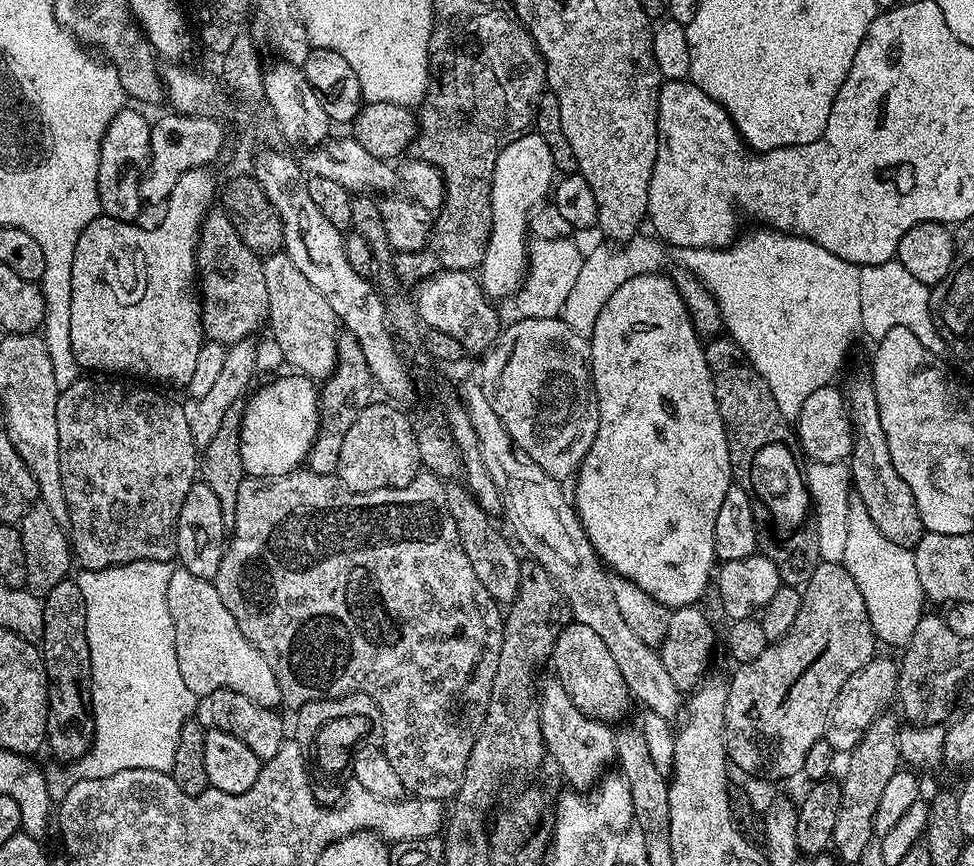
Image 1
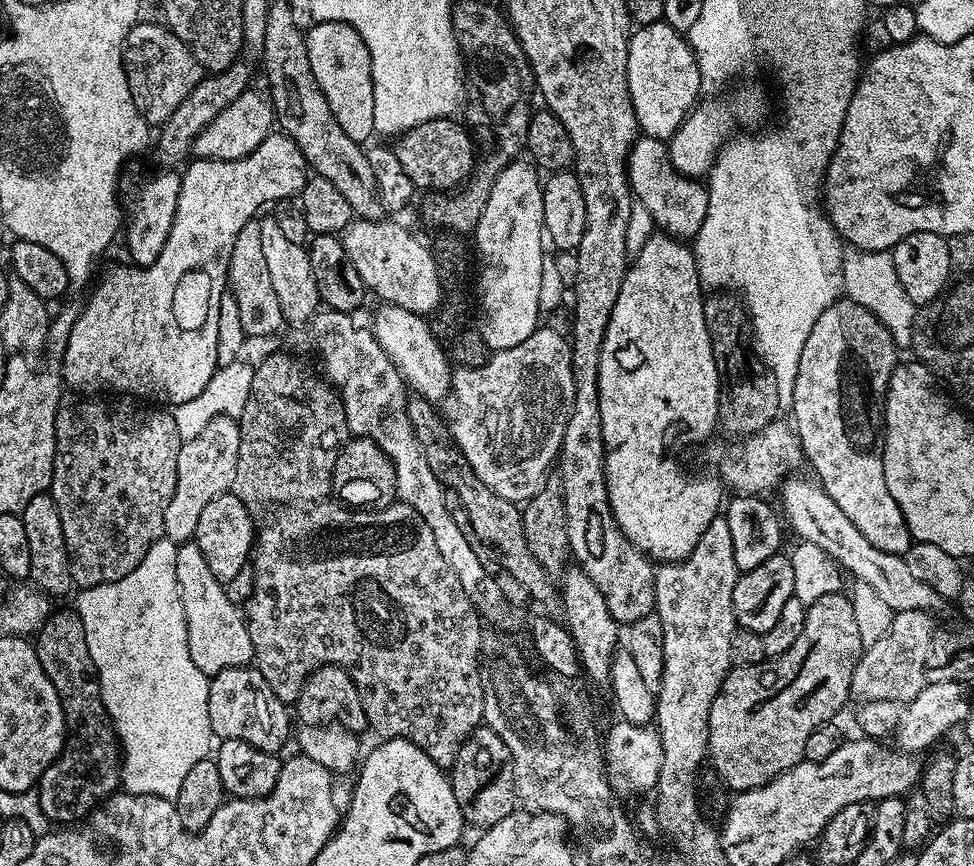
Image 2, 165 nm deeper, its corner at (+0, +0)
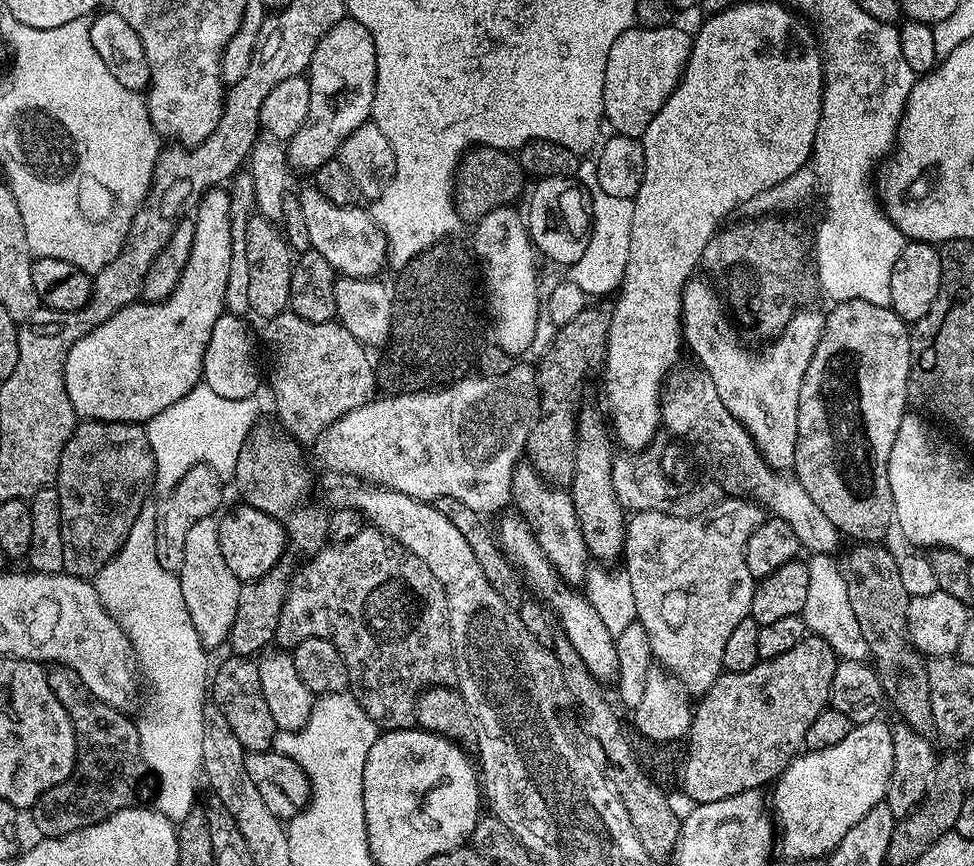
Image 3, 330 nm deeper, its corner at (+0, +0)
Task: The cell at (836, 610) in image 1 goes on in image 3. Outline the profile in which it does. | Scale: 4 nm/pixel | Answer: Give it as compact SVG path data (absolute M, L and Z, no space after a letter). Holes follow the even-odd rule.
M808 634L802 642L798 642L798 646L794 646L794 650L786 650L786 654L778 654L778 658L761 660L745 672L724 672L720 675L711 690L699 697L686 737L688 756L686 752L679 780L692 802L718 802L734 794L763 789L763 784L771 785L787 768L792 757L804 748L806 730L810 730L814 718L829 707L831 680L837 663L835 650L820 636Z

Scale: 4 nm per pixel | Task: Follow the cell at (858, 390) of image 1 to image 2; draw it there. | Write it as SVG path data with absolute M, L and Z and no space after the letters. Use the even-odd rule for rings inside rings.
M847 298L835 300L822 310L818 322L814 322L814 330L806 337L806 346L802 346L802 358L798 358L798 374L794 378L790 420L800 439L807 467L816 471L815 479L824 493L834 498L838 510L858 526L858 534L862 534L870 546L878 546L878 550L886 554L903 556L914 541L898 502L890 498L890 486L886 486L882 439L884 395L898 363L896 355L898 349L890 330L886 330L866 306L858 306L858 302Z

